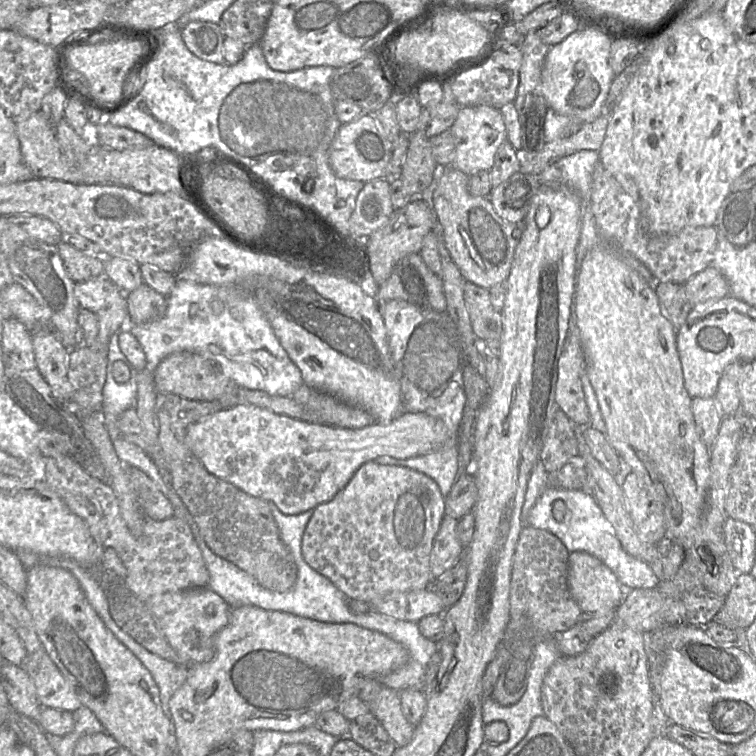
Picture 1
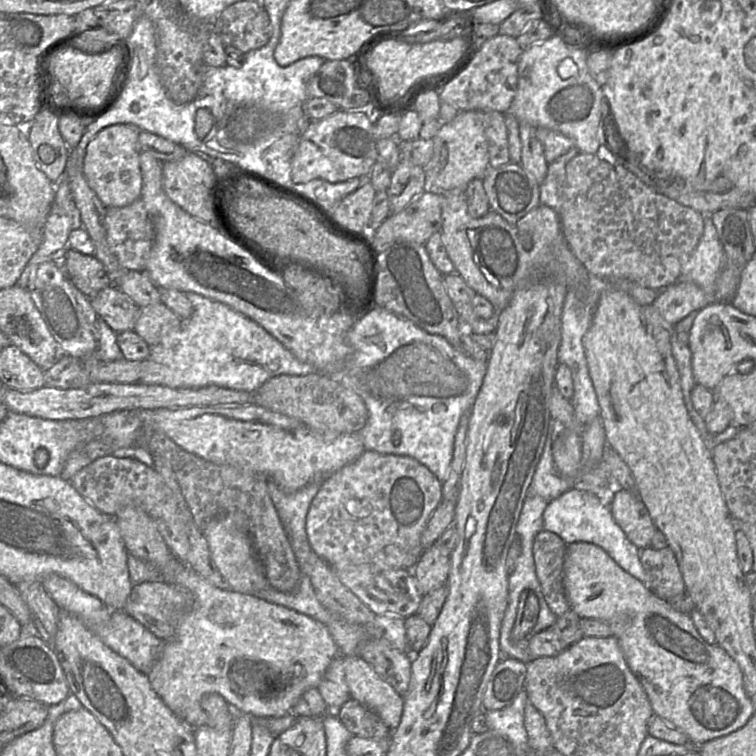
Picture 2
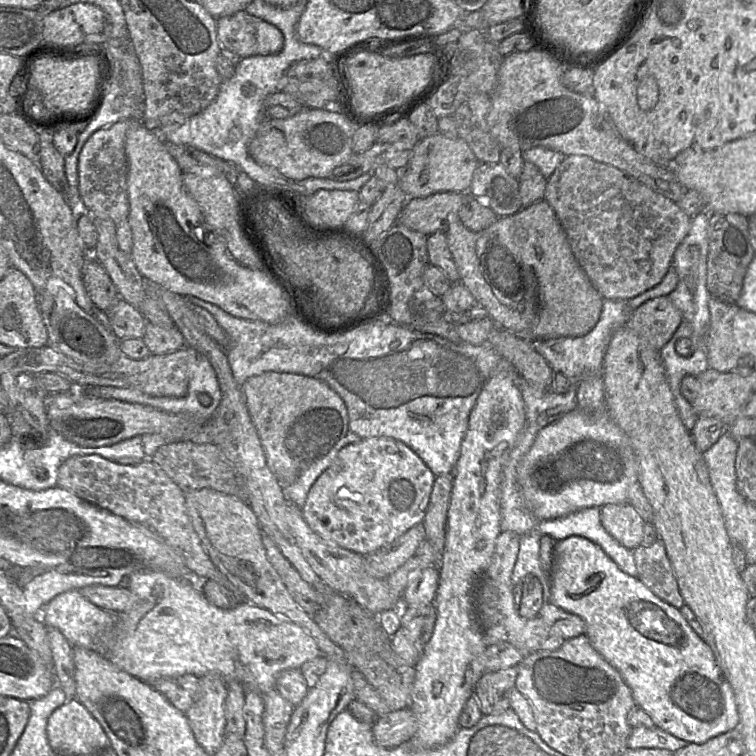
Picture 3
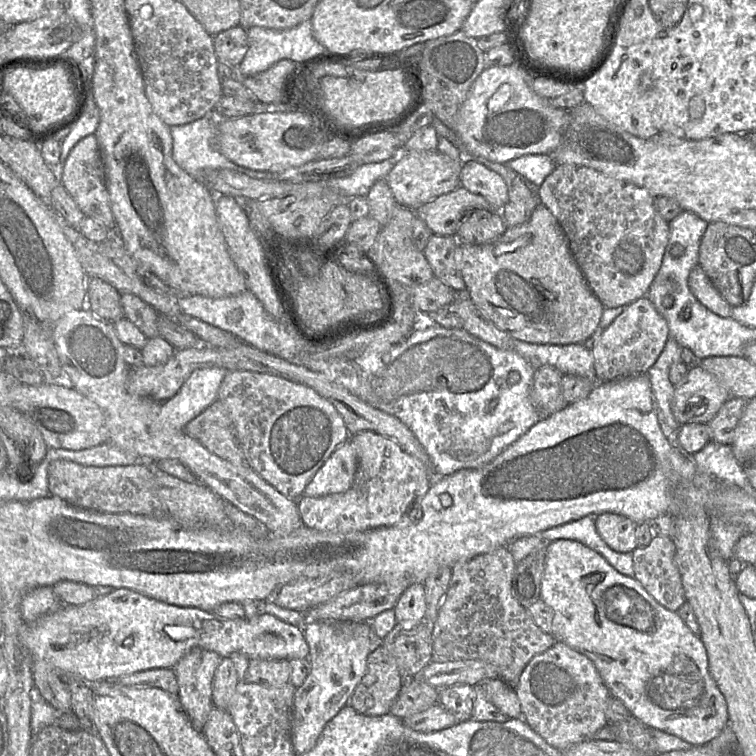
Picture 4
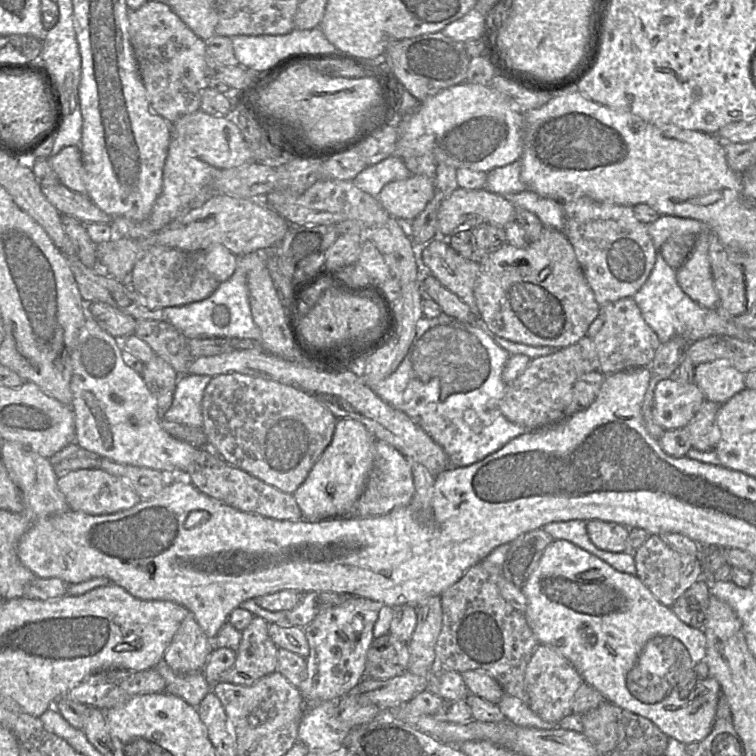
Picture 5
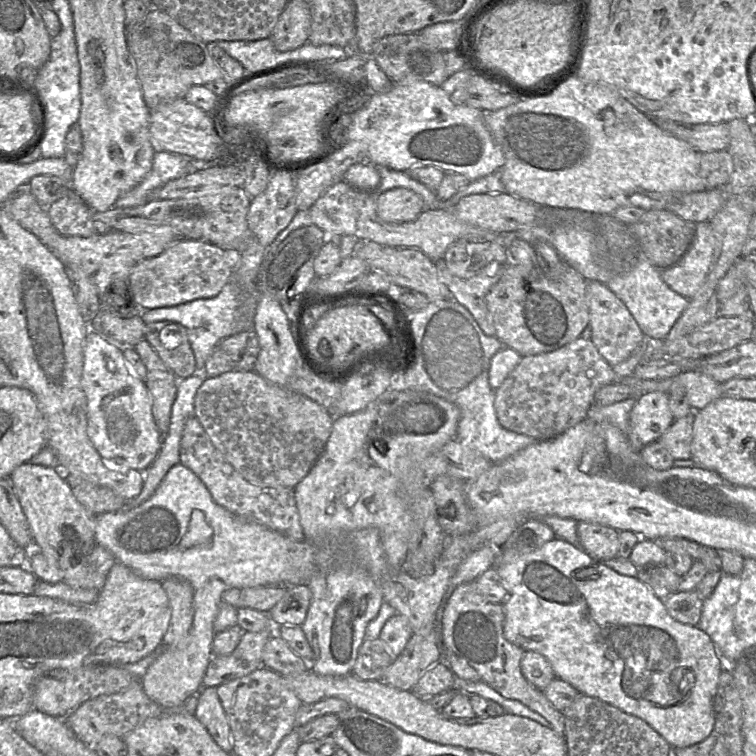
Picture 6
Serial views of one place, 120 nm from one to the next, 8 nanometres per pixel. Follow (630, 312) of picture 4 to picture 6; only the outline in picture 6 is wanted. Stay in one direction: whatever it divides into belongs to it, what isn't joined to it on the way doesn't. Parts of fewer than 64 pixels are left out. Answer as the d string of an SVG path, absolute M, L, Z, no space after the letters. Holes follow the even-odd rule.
M587 280L586 297L589 306L588 325L592 332L590 340L600 355L613 367L630 357L646 336L625 304L605 284Z

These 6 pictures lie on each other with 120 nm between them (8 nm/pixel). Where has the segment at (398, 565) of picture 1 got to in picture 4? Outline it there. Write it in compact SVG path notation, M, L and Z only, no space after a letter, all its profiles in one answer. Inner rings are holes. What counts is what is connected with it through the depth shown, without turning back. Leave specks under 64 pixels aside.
M361 431L348 440L357 460L351 487L343 493L297 499L303 525L319 531L345 534L399 523L414 503L420 504L434 475L419 460L383 435Z

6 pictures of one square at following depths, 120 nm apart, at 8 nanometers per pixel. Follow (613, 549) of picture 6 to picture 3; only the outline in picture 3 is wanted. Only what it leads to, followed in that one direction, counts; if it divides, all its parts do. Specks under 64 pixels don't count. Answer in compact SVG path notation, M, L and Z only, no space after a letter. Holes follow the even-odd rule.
M629 502L607 504L600 514L605 530L621 545L634 550L642 544L646 523Z

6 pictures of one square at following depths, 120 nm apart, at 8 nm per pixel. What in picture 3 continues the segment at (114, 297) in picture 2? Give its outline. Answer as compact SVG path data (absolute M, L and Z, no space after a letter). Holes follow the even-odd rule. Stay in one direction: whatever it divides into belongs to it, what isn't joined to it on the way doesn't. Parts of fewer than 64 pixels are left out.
M120 298L106 314L112 332L118 339L143 338L148 322L140 310Z

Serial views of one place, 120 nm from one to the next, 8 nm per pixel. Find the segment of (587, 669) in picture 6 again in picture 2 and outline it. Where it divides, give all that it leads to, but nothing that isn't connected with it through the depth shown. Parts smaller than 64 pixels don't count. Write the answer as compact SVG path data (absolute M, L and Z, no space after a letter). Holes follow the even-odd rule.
M574 542L567 544L563 566L563 584L571 611L576 613L580 618L600 619L606 621L610 625L614 632L612 636L618 639L628 667L644 688L654 715L661 717L682 731L689 738L693 746L701 746L708 741L727 736L739 730L746 725L755 714L754 706L744 689L741 669L729 654L717 644L711 645L707 643L697 631L689 614L676 611L666 600L657 597L646 584L624 571L601 547L589 542Z

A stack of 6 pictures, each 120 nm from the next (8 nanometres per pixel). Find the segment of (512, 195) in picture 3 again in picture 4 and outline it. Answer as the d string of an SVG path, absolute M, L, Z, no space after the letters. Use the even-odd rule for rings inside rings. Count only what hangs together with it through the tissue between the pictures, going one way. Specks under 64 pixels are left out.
M465 157L462 162L460 186L484 197L495 211L501 211L509 202L508 187L502 176L473 158Z

